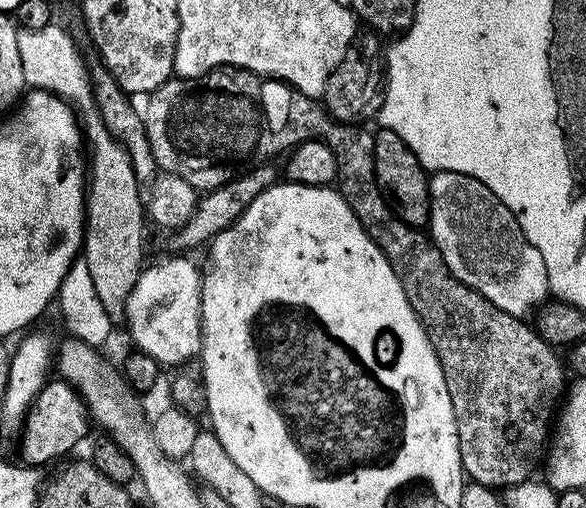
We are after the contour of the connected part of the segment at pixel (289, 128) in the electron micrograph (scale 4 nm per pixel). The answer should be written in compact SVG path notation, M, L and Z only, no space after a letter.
M233 67L225 71L211 71L202 77L175 76L149 94L145 101L146 134L154 162L162 173L180 175L180 179L199 191L215 189L258 165L265 165L277 153L285 154L293 149L299 141L311 138L326 141L338 160L342 197L360 219L364 231L388 259L392 271L404 287L404 295L412 311L430 336L430 342L444 371L444 383L448 383L448 395L452 399L463 474L473 484L489 485L495 491L522 485L535 476L534 468L543 464L552 437L552 426L568 385L562 361L554 354L557 353L555 346L549 345L539 335L537 328L530 326L529 329L525 320L500 311L500 307L484 299L484 295L460 283L460 279L456 279L456 275L448 271L448 263L444 263L440 251L429 236L397 217L386 204L376 183L374 133L371 130L358 125L337 123L315 98L304 95L285 81L260 77L256 73L249 73L247 69Z

